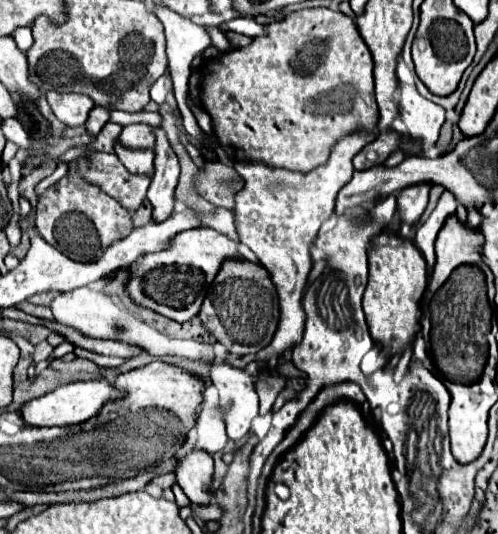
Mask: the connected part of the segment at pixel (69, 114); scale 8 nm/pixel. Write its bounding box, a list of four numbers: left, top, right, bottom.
[47,91,95,127]

